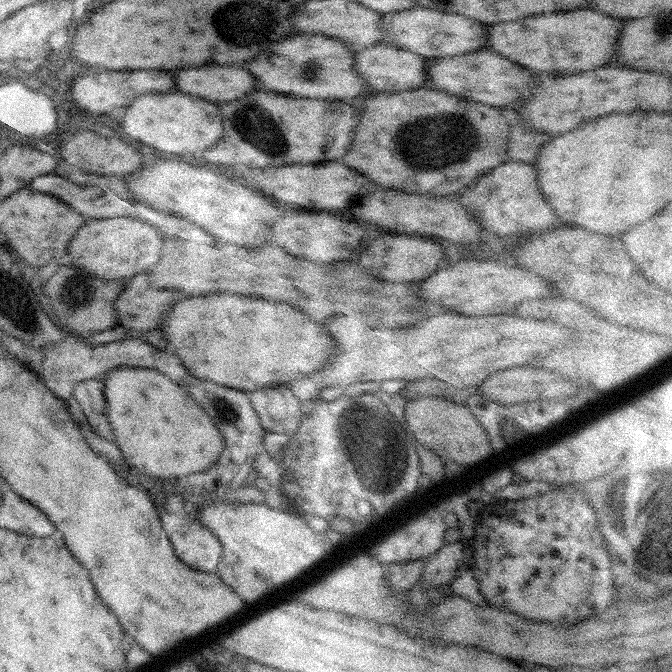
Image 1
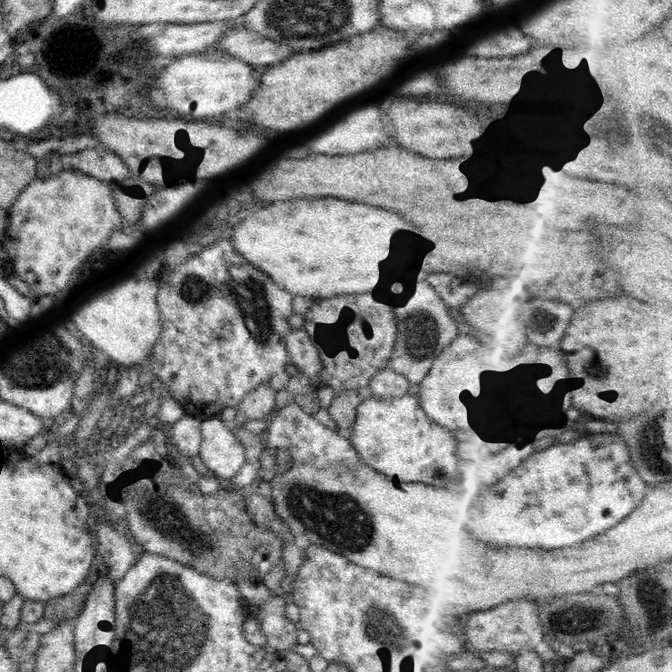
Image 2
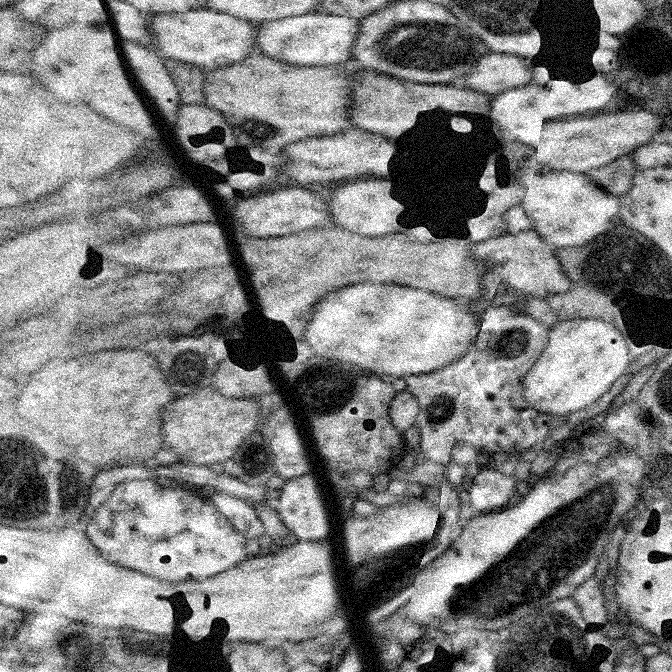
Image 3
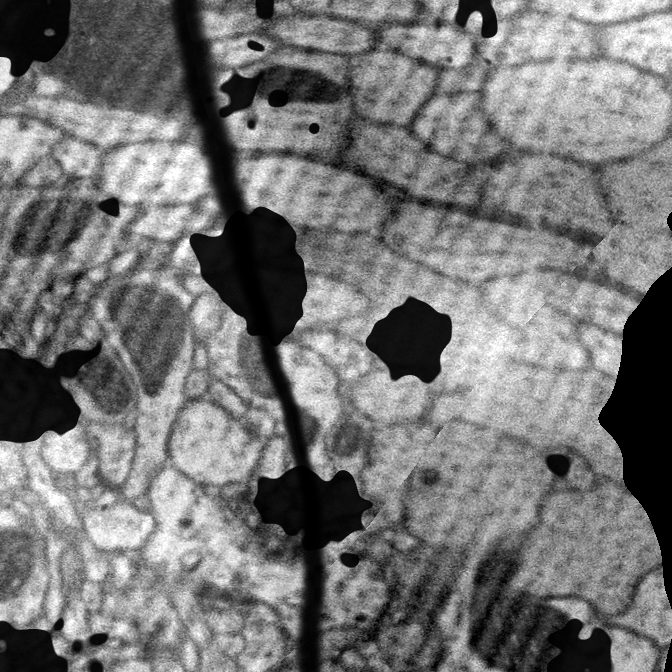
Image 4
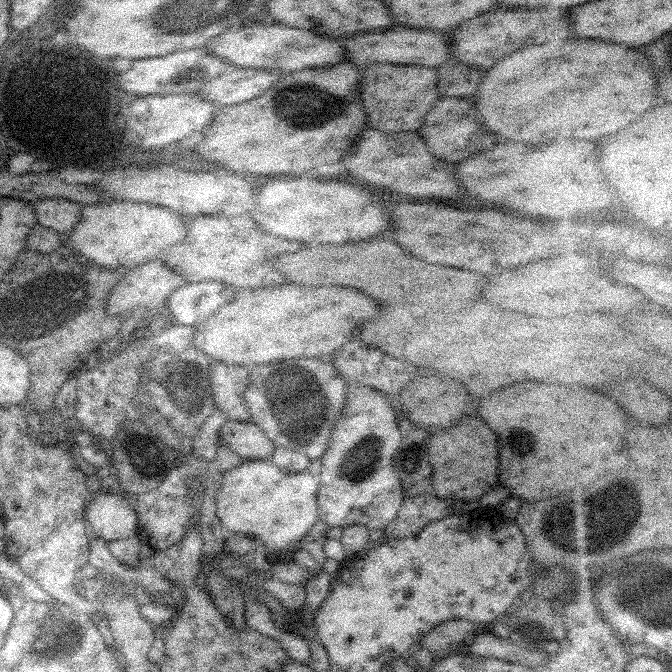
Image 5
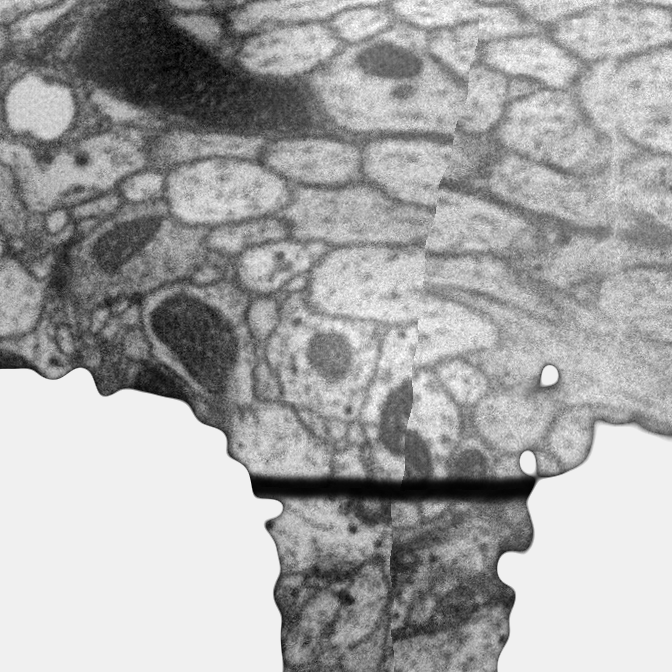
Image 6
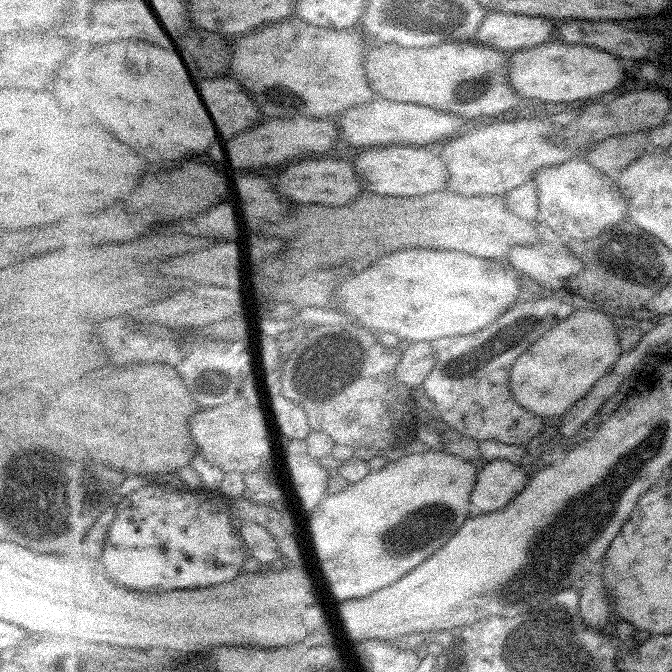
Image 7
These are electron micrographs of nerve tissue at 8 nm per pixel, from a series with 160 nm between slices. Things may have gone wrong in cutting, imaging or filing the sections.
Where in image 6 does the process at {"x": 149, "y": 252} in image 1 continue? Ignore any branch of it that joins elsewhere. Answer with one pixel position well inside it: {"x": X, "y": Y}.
{"x": 213, "y": 192}

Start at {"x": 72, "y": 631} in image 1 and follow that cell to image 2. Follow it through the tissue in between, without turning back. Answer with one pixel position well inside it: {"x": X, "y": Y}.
{"x": 35, "y": 530}

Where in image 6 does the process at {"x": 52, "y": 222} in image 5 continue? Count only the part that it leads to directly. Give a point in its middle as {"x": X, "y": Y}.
{"x": 148, "y": 184}

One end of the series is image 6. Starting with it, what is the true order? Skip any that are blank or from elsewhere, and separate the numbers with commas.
6, 4, 5, 2, 3, 7, 1

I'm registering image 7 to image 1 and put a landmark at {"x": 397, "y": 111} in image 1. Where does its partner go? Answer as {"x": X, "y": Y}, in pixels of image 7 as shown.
{"x": 356, "y": 43}

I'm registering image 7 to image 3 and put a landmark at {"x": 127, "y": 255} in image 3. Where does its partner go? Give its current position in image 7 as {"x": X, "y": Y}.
{"x": 125, "y": 277}

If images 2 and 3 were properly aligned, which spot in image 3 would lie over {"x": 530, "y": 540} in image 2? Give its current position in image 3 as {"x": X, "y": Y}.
{"x": 215, "y": 577}

